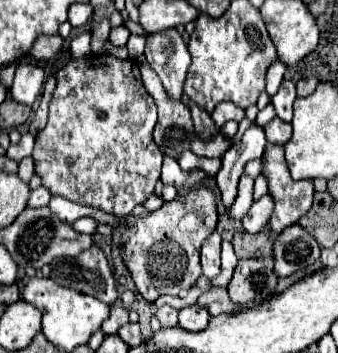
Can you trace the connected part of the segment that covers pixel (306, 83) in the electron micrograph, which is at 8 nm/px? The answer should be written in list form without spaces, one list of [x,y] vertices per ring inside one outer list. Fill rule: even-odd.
[[[308,76],[308,78],[300,78],[296,82],[296,90],[298,90],[298,96],[310,96],[318,86],[318,78],[316,76]]]

